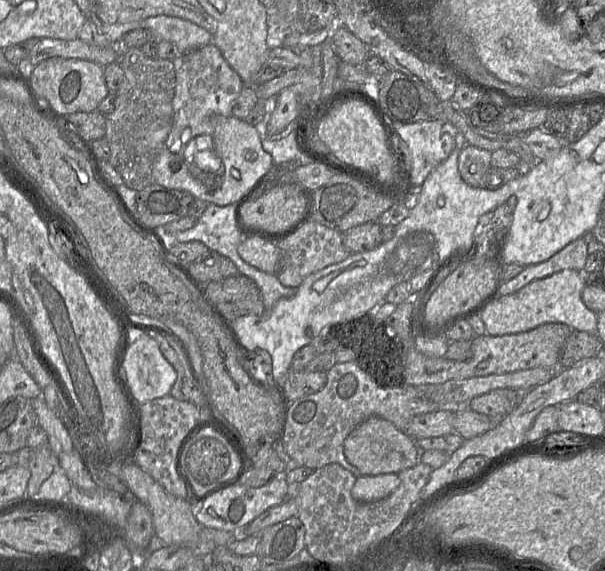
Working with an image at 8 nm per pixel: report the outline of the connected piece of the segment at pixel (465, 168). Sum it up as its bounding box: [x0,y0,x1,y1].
[458,145,492,188]

